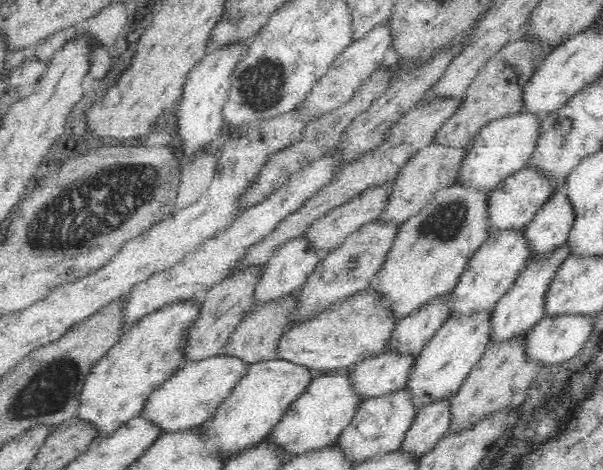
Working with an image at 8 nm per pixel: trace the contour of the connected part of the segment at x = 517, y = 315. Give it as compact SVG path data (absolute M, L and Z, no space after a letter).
M564 244L562 248L554 250L552 254L548 254L546 258L538 260L538 262L528 263L527 266L519 272L514 284L505 292L494 305L490 314L490 344L506 343L508 340L526 335L536 323L543 320L544 315L544 298L543 294L546 292L547 284L553 278L554 271L557 266L567 258L569 248Z

